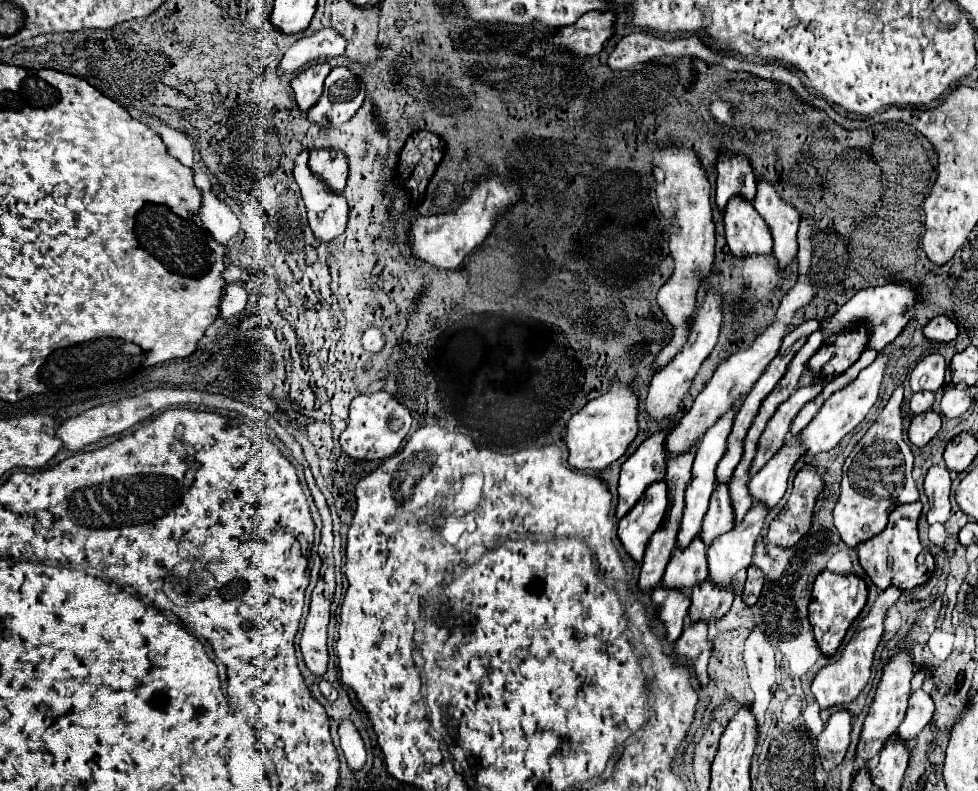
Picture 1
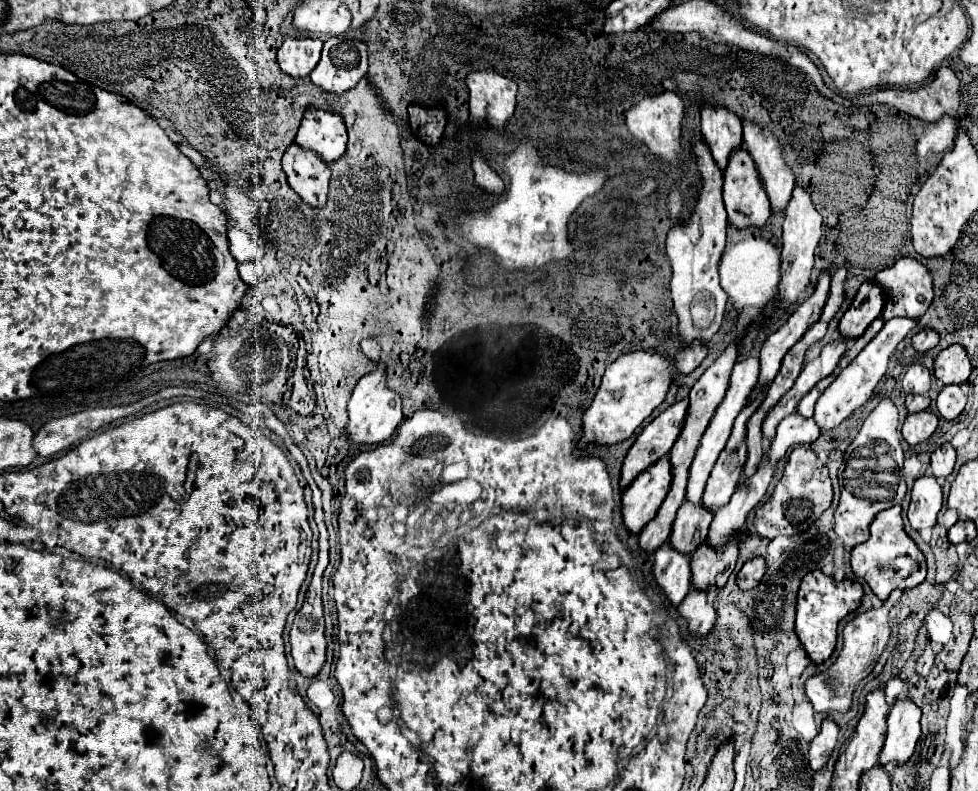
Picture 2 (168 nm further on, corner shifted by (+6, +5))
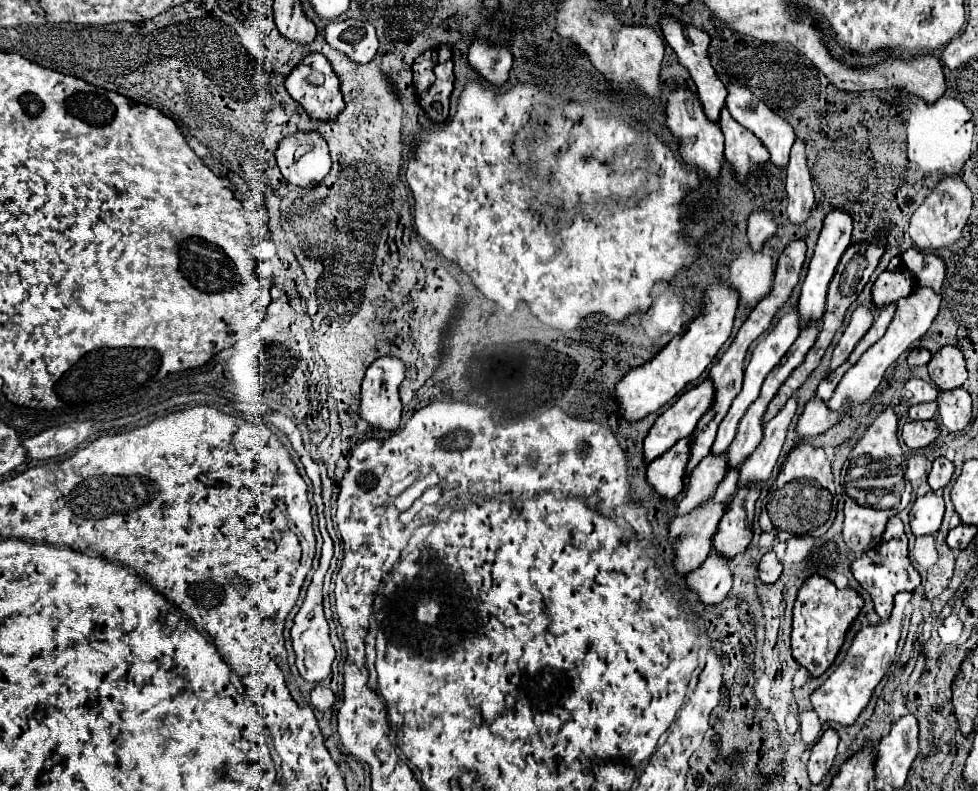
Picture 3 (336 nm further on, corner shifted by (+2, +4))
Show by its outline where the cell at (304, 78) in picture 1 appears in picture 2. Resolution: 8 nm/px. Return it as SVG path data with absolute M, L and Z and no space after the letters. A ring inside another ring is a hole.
M285 39L277 51L277 63L283 73L305 79L317 67L323 41L317 39Z

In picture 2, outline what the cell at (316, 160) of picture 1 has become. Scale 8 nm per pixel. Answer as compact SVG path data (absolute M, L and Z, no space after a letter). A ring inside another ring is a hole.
M309 109L303 117L295 143L299 143L303 149L315 151L325 163L333 163L343 157L347 149L347 129L339 115Z

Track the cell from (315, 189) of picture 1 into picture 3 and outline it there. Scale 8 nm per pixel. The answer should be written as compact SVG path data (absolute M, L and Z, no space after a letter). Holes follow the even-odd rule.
M317 130L295 132L279 140L275 150L281 174L295 186L317 186L331 170L327 142Z

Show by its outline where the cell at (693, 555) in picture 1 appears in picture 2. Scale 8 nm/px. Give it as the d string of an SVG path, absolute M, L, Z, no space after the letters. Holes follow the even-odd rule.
M685 501L677 511L669 545L683 555L691 555L707 539L711 519L713 513L703 511L703 505L691 505Z

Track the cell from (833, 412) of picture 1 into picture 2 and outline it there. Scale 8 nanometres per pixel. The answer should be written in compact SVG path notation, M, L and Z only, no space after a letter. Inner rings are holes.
M893 317L885 323L885 327L871 339L871 343L853 359L853 363L849 367L845 367L837 379L823 391L823 395L817 399L815 405L815 423L821 427L821 431L831 431L837 425L841 425L855 409L859 409L861 405L867 403L867 399L871 397L875 385L881 381L881 377L887 371L887 361L891 357L891 353L897 349L897 345L905 339L905 335L917 325L915 319L907 319L907 317Z

